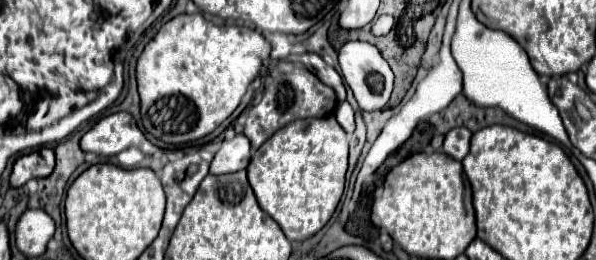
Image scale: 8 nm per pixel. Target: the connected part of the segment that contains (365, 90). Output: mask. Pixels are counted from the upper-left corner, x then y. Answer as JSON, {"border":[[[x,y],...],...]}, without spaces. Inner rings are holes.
{"border":[[[348,41],[338,51],[338,61],[340,61],[342,77],[348,83],[348,87],[352,89],[360,109],[364,109],[364,111],[384,109],[390,99],[390,93],[392,93],[394,73],[390,69],[390,65],[386,63],[386,59],[382,57],[382,53],[378,51],[378,47],[372,43],[364,43],[364,41]]]}

